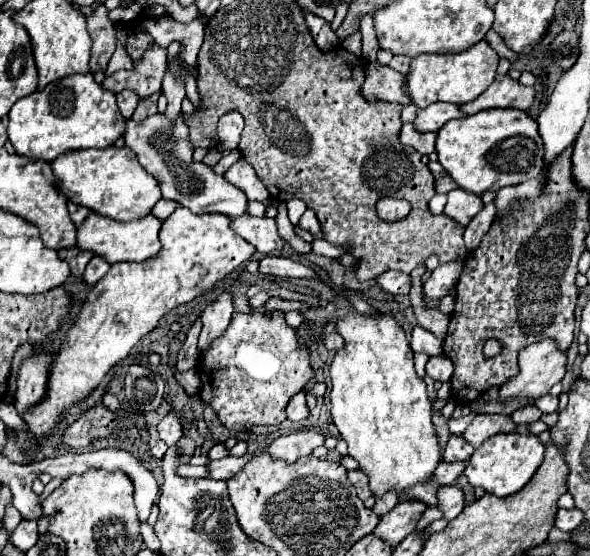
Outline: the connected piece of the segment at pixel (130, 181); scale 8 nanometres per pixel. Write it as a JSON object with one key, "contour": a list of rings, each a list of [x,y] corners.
{"contour":[[[107,147],[107,149],[87,149],[71,151],[57,157],[51,163],[53,175],[57,179],[63,195],[97,215],[111,217],[115,221],[135,221],[151,213],[155,203],[161,199],[161,189],[157,179],[145,169],[141,169],[135,153],[129,147]]]}

